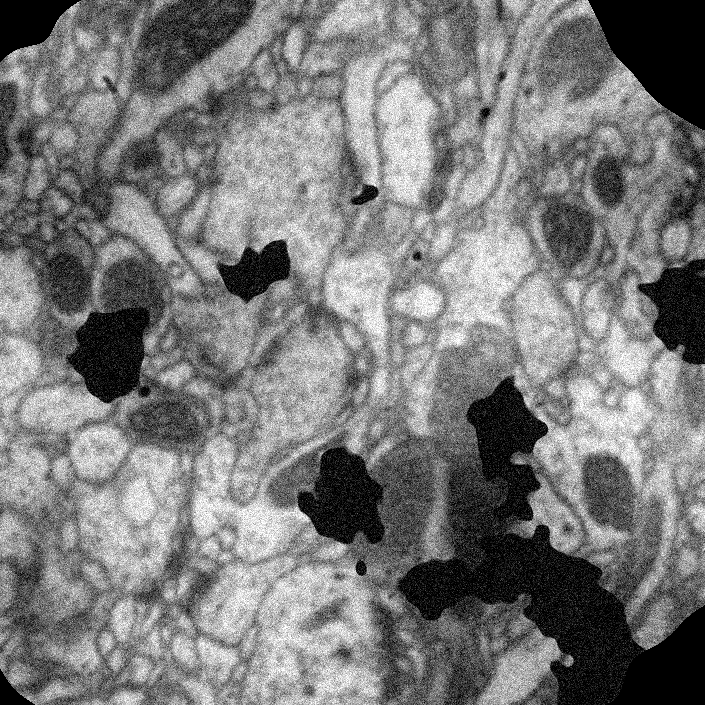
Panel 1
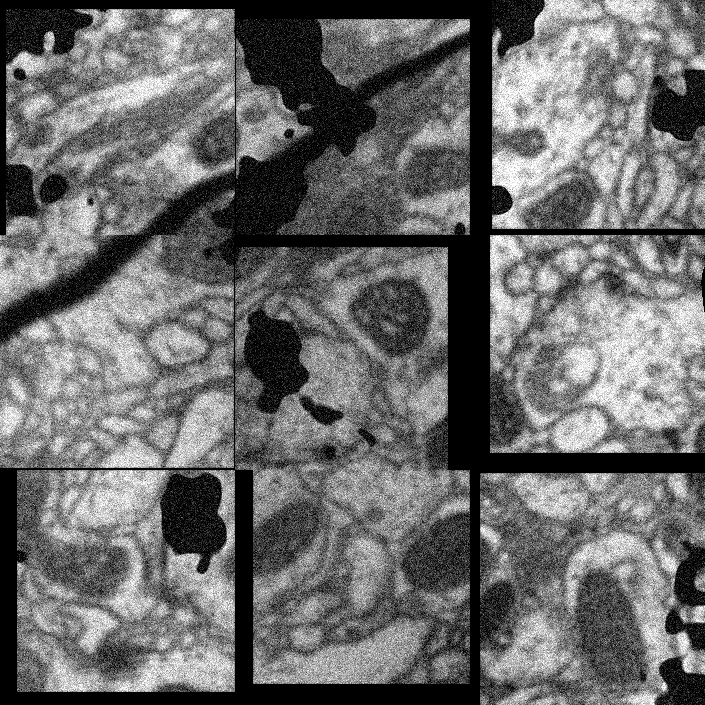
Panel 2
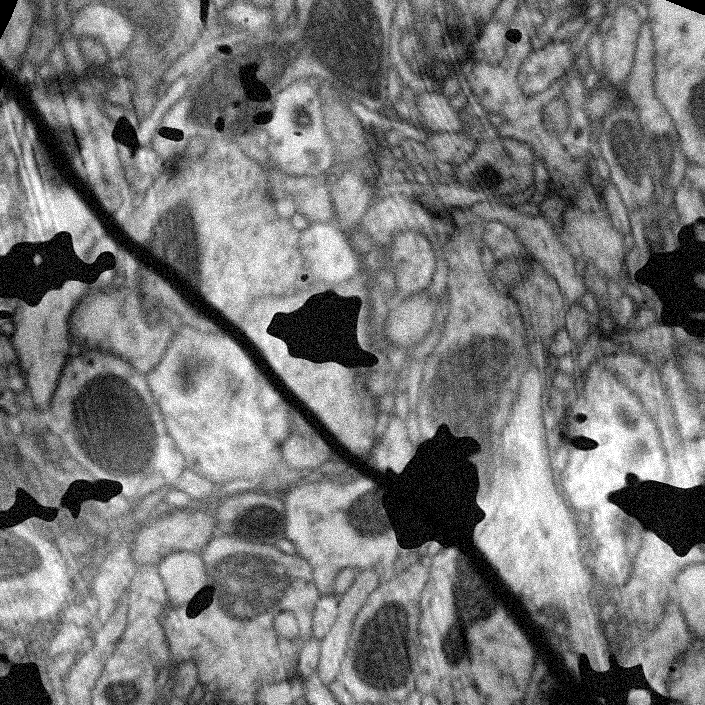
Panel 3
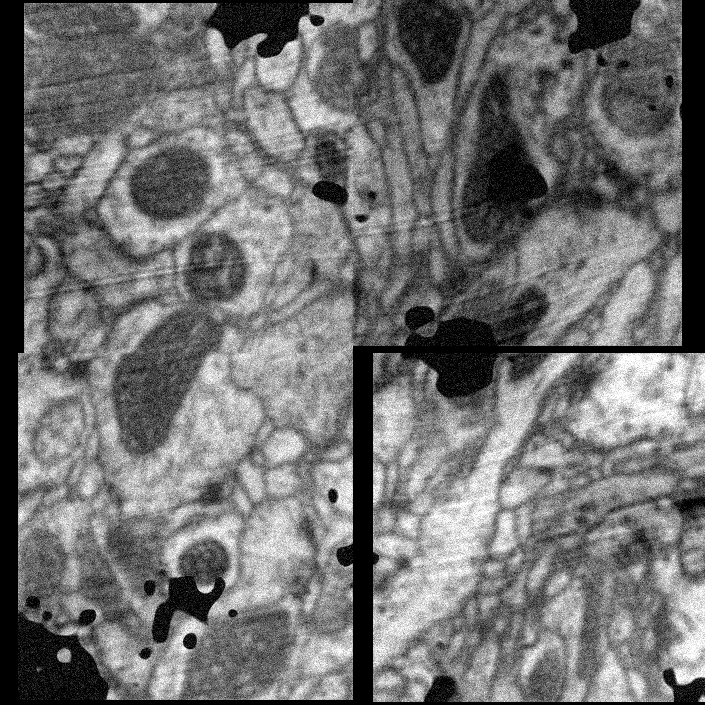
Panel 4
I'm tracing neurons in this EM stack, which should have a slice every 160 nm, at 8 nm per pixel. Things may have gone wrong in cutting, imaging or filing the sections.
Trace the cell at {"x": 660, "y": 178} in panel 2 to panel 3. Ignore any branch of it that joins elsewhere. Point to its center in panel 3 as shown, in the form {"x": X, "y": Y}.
{"x": 317, "y": 694}

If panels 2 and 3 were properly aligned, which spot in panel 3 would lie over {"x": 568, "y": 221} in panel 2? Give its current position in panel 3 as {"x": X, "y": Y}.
{"x": 376, "y": 649}

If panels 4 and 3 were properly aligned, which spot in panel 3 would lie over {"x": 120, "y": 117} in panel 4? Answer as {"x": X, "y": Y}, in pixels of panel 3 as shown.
{"x": 38, "y": 465}

